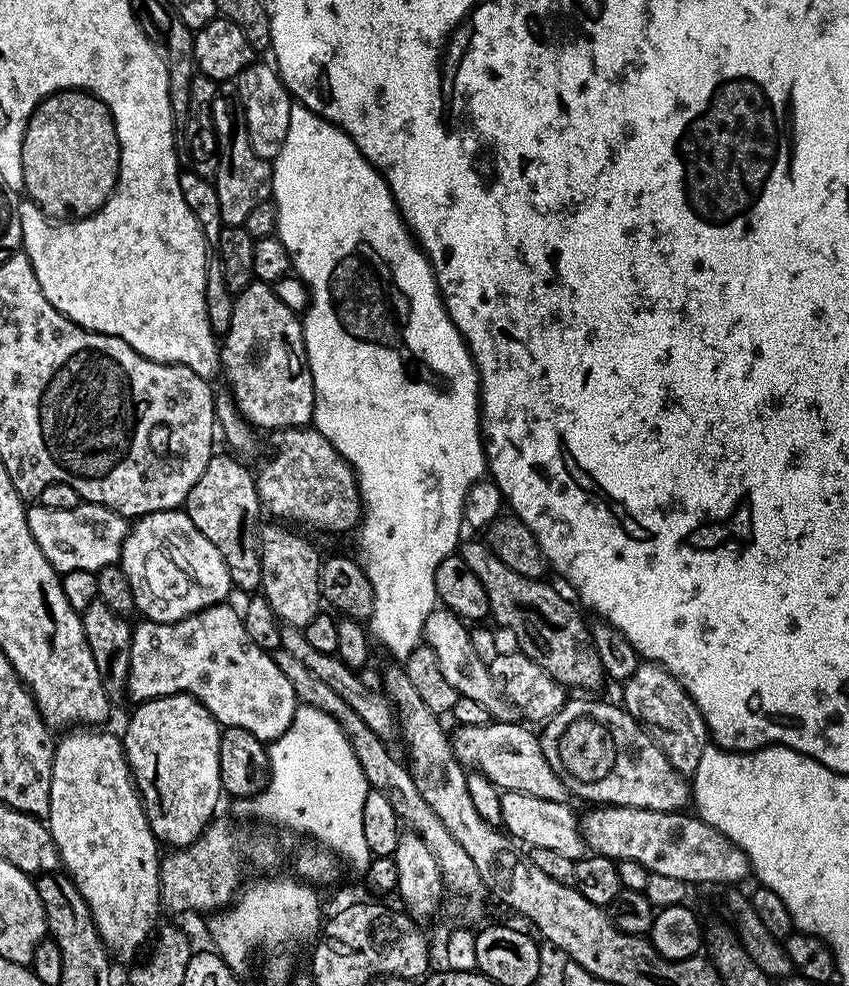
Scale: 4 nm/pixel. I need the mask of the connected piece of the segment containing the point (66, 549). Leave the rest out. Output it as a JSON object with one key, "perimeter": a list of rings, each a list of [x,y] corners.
{"perimeter":[[[82,502],[70,510],[32,507],[27,509],[30,534],[57,572],[63,574],[86,570],[97,573],[119,561],[120,551],[130,527],[125,517],[100,504],[87,502]]]}

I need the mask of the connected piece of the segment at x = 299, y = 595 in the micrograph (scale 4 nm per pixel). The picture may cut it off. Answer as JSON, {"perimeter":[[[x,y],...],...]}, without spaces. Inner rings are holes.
{"perimeter":[[[272,522],[259,529],[260,541],[260,565],[262,566],[262,578],[260,588],[262,594],[270,602],[274,614],[280,620],[281,625],[303,629],[310,622],[314,622],[316,616],[321,615],[322,597],[320,594],[320,566],[322,556],[316,553],[312,544],[307,544],[300,536],[287,532],[285,525],[280,522]]]}

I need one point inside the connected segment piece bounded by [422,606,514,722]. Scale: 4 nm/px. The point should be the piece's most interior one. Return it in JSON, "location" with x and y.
{"location":[450,637]}

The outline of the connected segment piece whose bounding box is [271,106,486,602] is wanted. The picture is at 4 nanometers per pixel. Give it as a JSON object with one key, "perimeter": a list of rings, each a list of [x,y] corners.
{"perimeter":[[[293,106],[290,110],[290,130],[286,132],[286,142],[282,142],[282,150],[277,154],[275,160],[271,161],[271,165],[272,200],[276,206],[276,235],[279,236],[280,241],[286,246],[286,250],[290,250],[290,258],[292,259],[295,275],[301,278],[311,291],[311,303],[307,311],[303,313],[302,323],[304,325],[304,345],[308,351],[308,365],[312,371],[312,381],[314,382],[314,402],[316,403],[314,427],[316,431],[322,433],[339,450],[341,456],[352,465],[352,470],[356,473],[363,508],[362,523],[358,528],[358,533],[360,532],[360,552],[364,555],[362,567],[364,573],[368,576],[368,581],[372,584],[374,602],[400,602],[400,600],[414,600],[414,598],[420,598],[420,596],[437,596],[436,583],[434,582],[436,567],[445,558],[457,551],[458,545],[462,540],[460,528],[463,529],[465,527],[464,499],[473,484],[481,479],[486,472],[486,445],[482,439],[482,417],[480,414],[480,374],[476,370],[476,361],[472,353],[468,351],[464,337],[461,336],[460,331],[454,326],[454,322],[448,316],[448,311],[444,308],[444,300],[440,296],[440,287],[436,284],[436,275],[432,273],[432,265],[429,264],[427,256],[424,255],[419,243],[414,239],[408,225],[404,223],[404,217],[400,215],[400,209],[396,206],[396,197],[388,189],[388,183],[380,175],[380,171],[360,153],[358,146],[352,141],[352,137],[348,133],[336,127],[331,120],[322,119],[318,113],[310,111],[309,108]]]}

